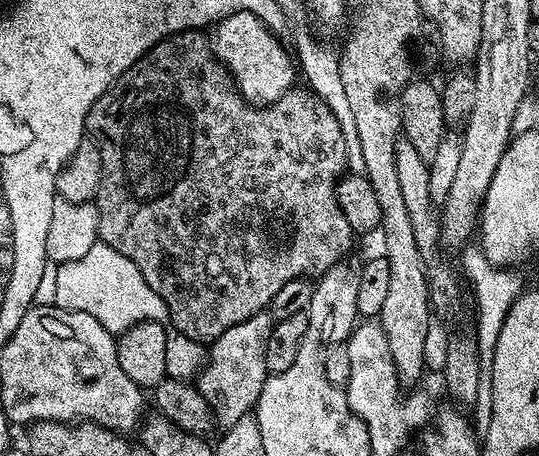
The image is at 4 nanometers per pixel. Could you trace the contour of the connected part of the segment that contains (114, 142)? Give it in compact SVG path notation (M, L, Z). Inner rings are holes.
M200 35L193 41L180 41L184 39L165 39L158 42L152 50L147 53L146 56L140 60L139 63L132 66L107 93L97 99L94 103L94 107L90 107L88 112L88 118L84 124L87 136L98 147L98 151L102 155L103 171L102 171L102 183L98 187L96 192L96 200L94 202L96 210L98 210L98 219L100 220L100 236L99 240L105 245L114 247L114 251L118 251L118 255L126 255L126 259L130 259L130 263L134 263L134 267L138 267L138 271L142 271L142 275L146 279L146 283L152 290L164 300L166 307L168 308L168 316L171 324L176 324L175 332L182 337L188 337L191 341L199 341L201 343L211 343L219 339L226 331L230 331L230 327L234 327L238 323L242 323L250 319L256 313L265 312L269 308L271 300L274 299L279 289L287 283L287 281L299 278L302 273L300 272L300 265L329 265L332 268L335 265L341 264L345 260L344 257L352 249L352 240L354 240L354 234L350 223L346 223L346 215L342 215L342 211L338 207L336 202L336 186L341 177L345 176L346 166L348 164L348 156L346 155L346 143L344 142L344 136L342 135L342 127L338 127L338 119L334 119L332 112L326 107L326 103L321 100L317 100L315 96L309 95L307 92L296 93L297 91L289 91L281 95L280 98L273 105L265 105L263 107L253 107L244 100L243 97L238 95L238 90L229 74L226 72L223 65L216 60L209 42L200 38ZM275 213L292 213L292 221L296 224L296 234L292 237L292 246L288 249L288 261L283 261L280 257L268 258L268 233L264 228L268 225L268 220L271 219Z

